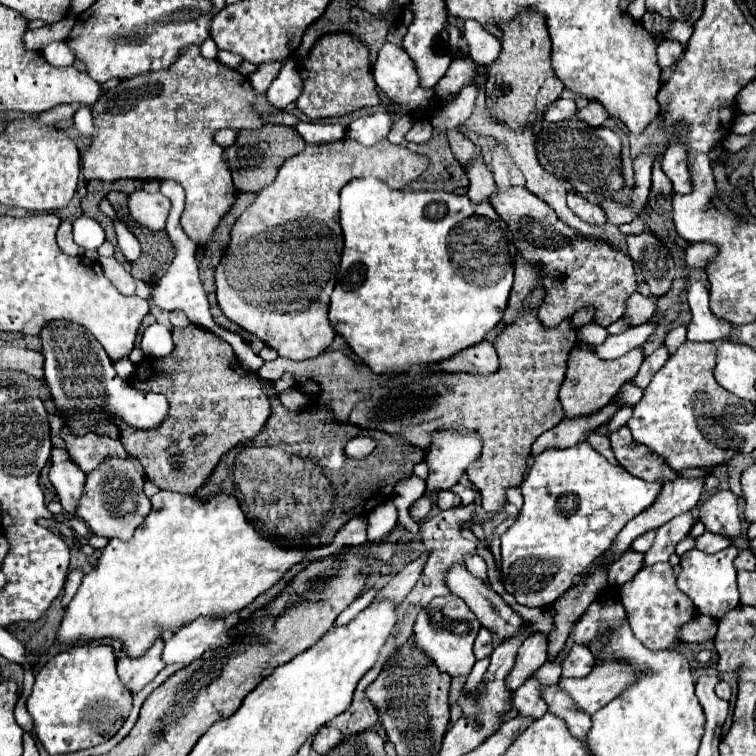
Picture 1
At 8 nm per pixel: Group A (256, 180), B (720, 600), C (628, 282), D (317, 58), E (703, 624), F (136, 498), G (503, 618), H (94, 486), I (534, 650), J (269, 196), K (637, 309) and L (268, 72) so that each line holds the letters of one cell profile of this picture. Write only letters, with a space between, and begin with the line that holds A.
A
B
C
D
E
F H
G
I
J
K
L

